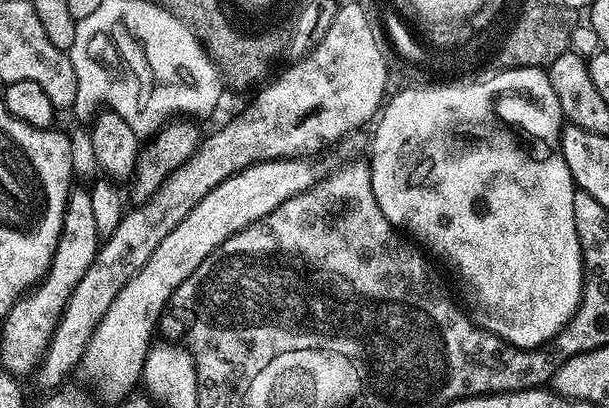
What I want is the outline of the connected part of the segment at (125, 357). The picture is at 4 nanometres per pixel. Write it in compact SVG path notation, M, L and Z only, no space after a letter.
M308 159L259 161L257 165L218 183L218 187L203 197L190 215L186 215L186 219L182 219L182 223L178 223L178 227L154 247L154 255L146 259L146 267L142 267L142 271L138 271L138 275L134 275L134 279L130 279L130 283L118 293L88 344L86 357L89 362L92 360L93 367L101 369L120 389L128 389L135 381L139 382L144 376L148 351L154 344L152 332L156 329L156 320L163 309L169 308L173 291L190 279L198 263L226 243L226 239L270 215L274 207L311 189L318 181L312 163Z

